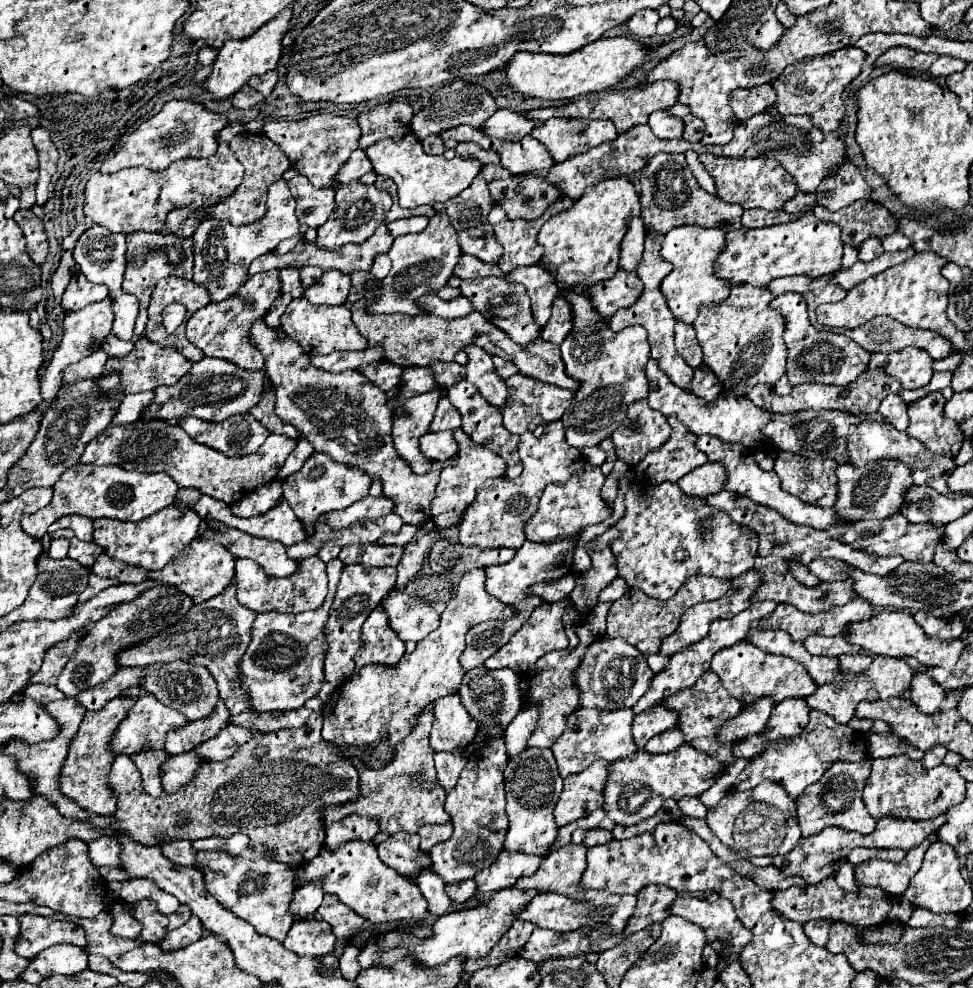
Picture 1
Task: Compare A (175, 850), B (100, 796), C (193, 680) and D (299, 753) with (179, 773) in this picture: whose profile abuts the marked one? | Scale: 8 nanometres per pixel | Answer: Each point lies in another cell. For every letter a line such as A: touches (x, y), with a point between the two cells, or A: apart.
A: apart
B: apart
C: apart
D: touches (186, 783)

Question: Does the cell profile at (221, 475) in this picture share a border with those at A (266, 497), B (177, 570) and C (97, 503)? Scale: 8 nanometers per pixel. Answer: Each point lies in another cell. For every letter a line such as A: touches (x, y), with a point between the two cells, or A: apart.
A: touches (254, 490)
B: apart
C: touches (133, 471)

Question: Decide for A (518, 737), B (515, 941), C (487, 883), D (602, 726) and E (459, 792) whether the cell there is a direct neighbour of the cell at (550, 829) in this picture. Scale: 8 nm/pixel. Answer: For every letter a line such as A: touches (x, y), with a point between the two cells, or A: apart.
A: touches (518, 753)
B: apart
C: touches (521, 851)
D: touches (556, 764)
E: touches (505, 803)

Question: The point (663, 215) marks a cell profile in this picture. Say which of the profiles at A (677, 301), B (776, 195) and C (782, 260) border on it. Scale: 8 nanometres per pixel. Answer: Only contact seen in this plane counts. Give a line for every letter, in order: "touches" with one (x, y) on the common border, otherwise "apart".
A: touches (697, 225)
B: touches (729, 202)
C: touches (733, 229)

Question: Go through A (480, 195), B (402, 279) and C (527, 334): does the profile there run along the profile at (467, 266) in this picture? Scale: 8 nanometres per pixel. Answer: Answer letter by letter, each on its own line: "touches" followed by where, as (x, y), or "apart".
A: touches (480, 259)
B: touches (457, 264)
C: touches (484, 276)

